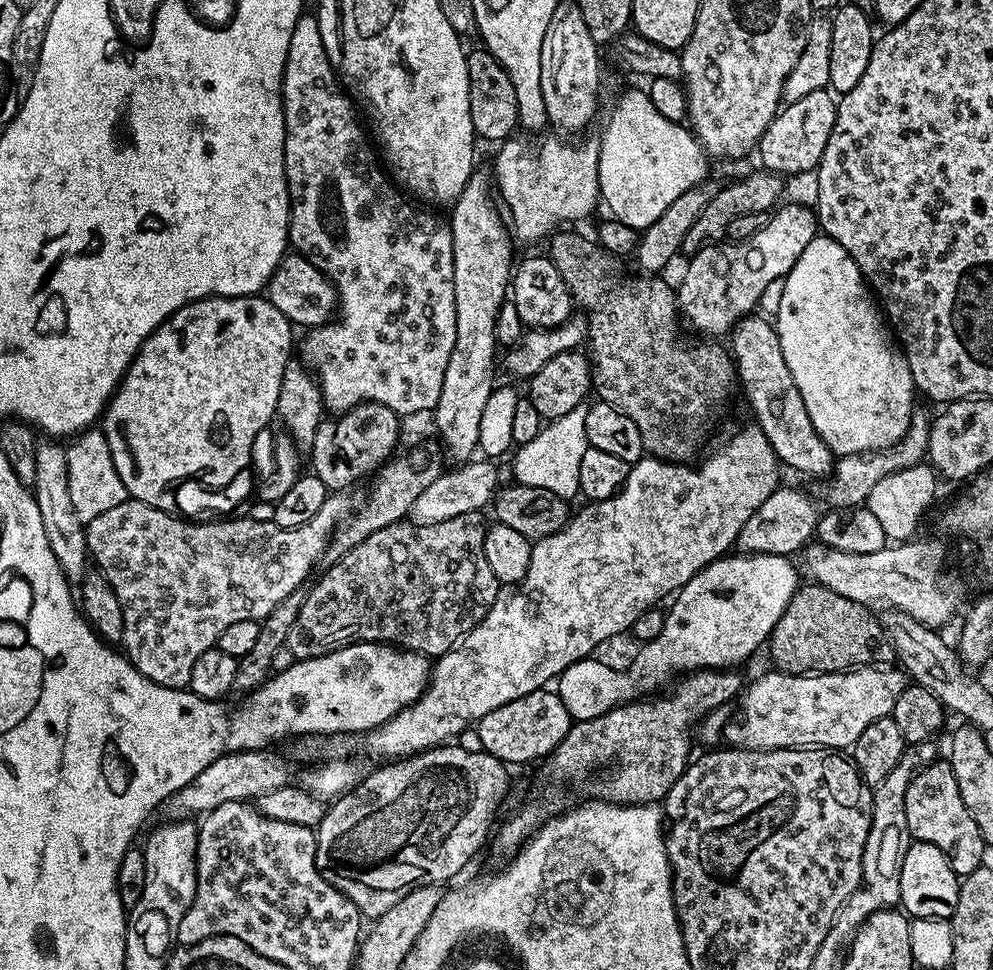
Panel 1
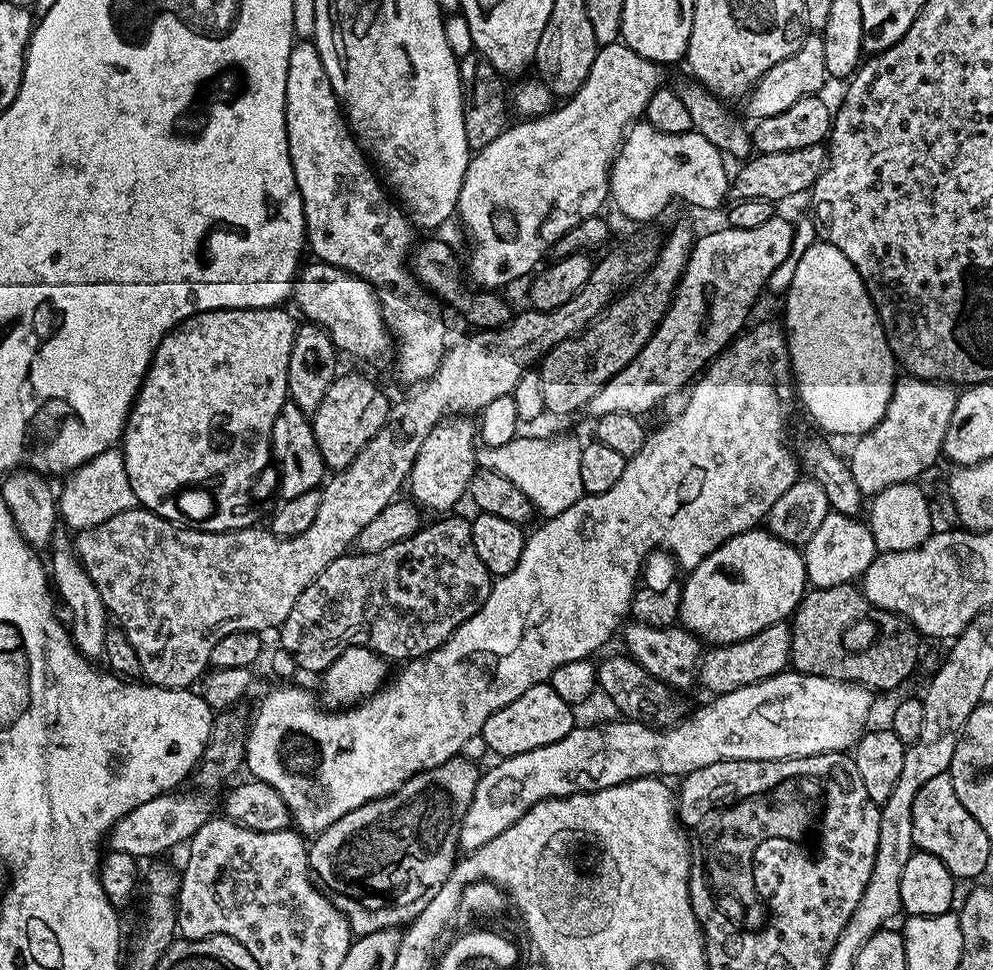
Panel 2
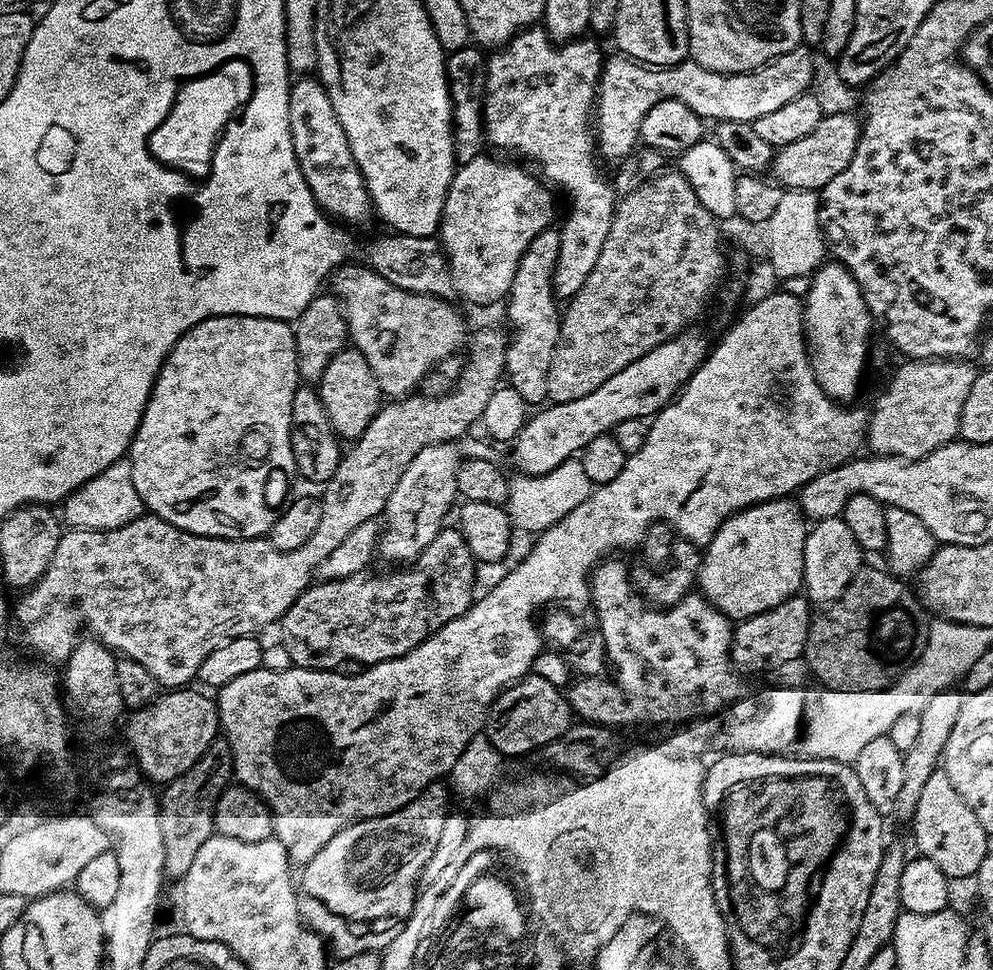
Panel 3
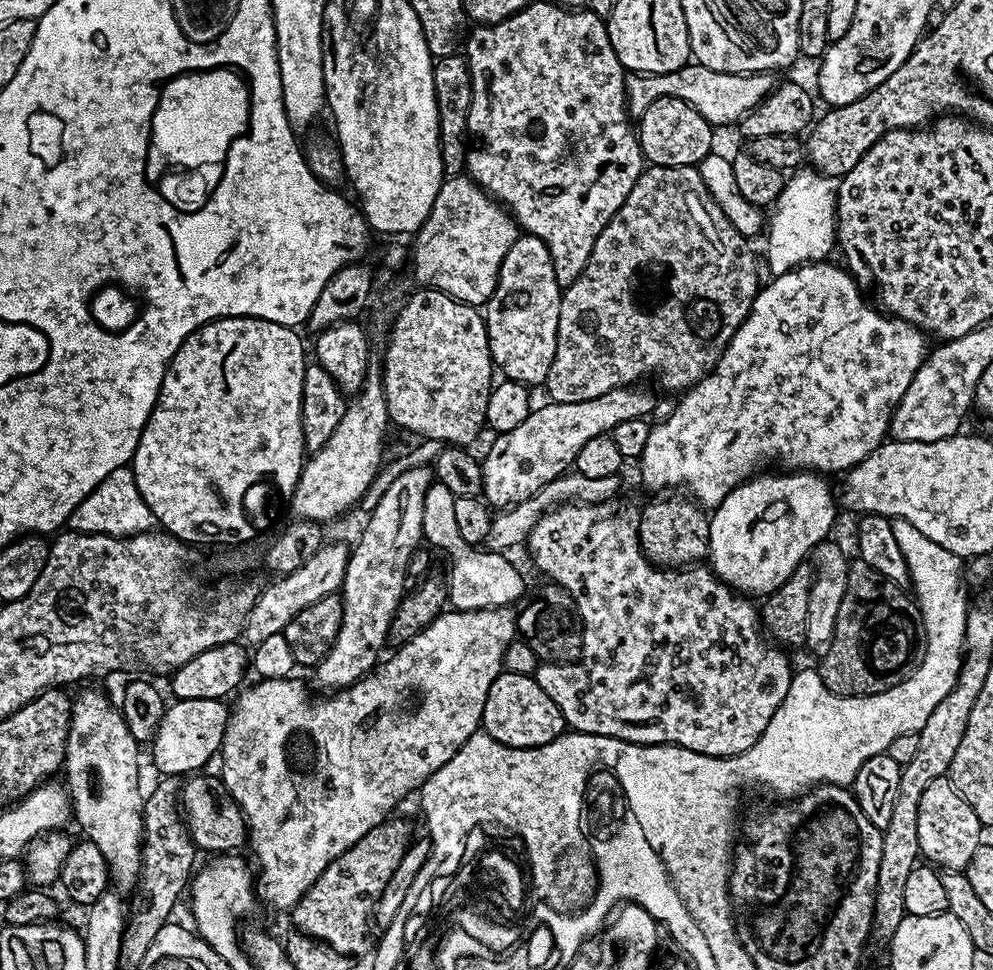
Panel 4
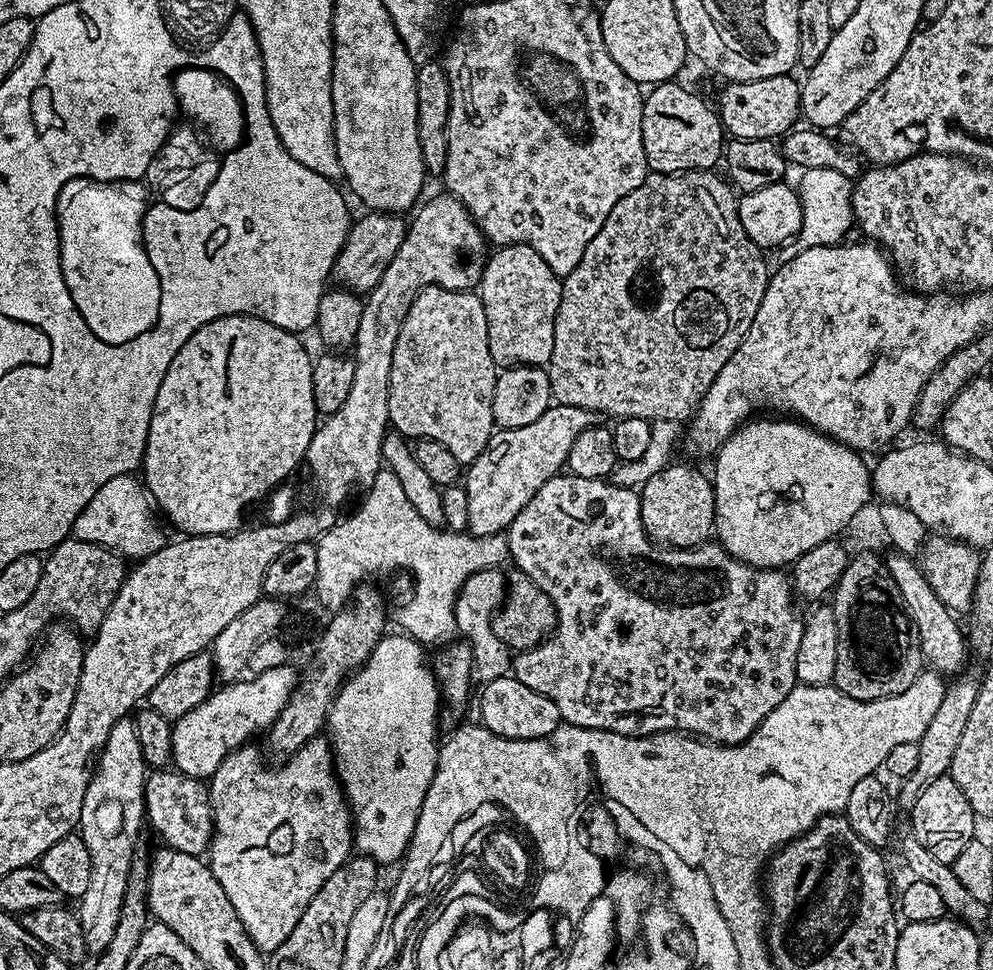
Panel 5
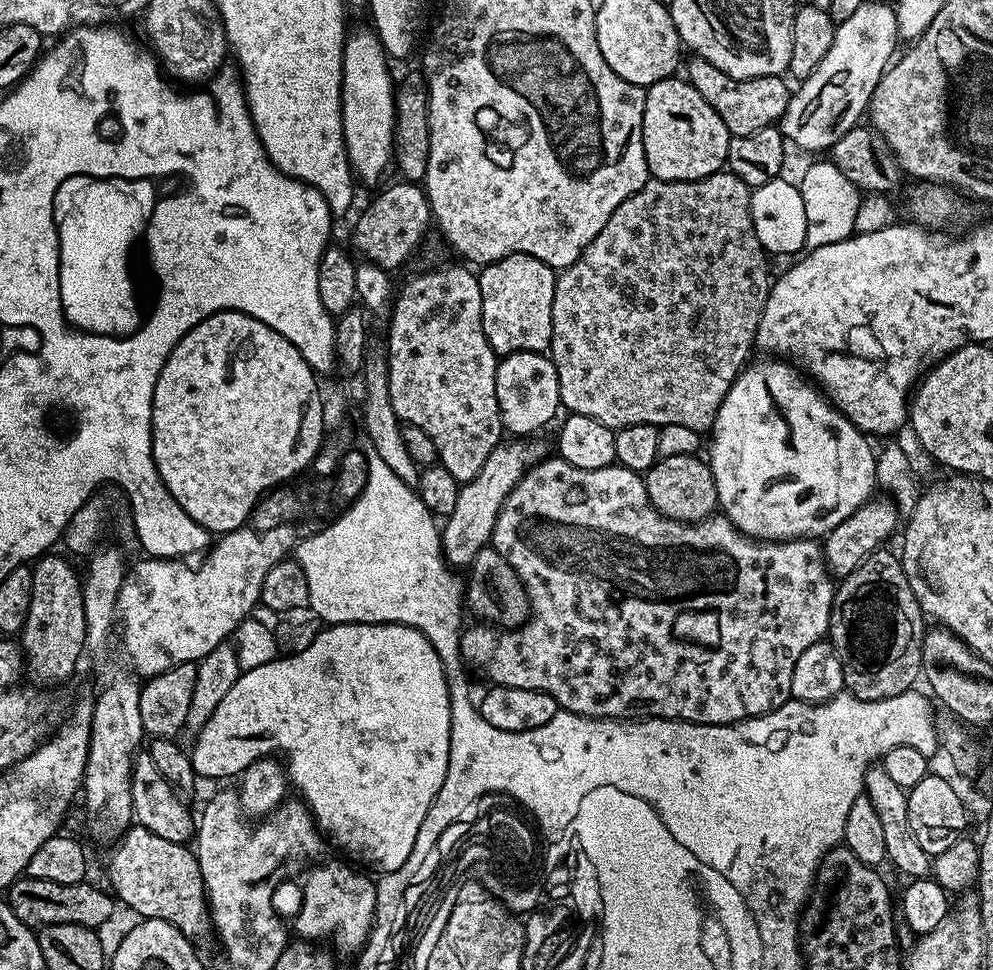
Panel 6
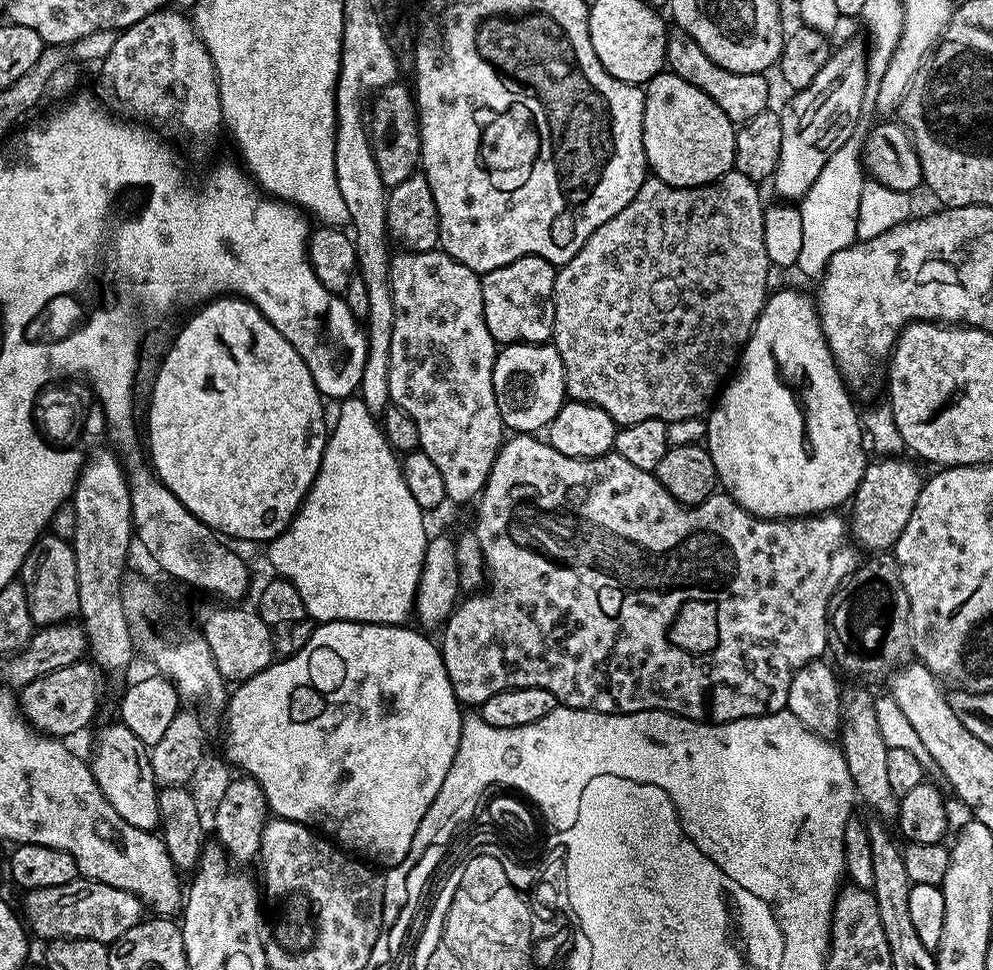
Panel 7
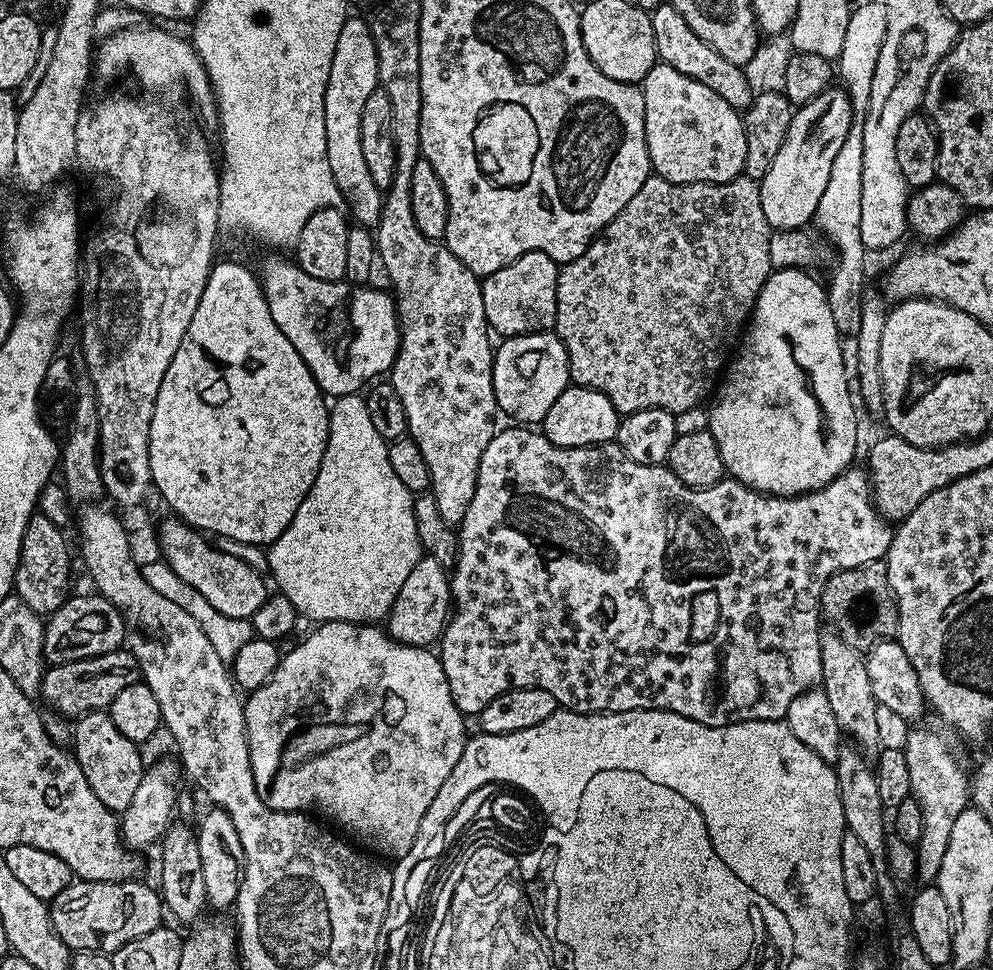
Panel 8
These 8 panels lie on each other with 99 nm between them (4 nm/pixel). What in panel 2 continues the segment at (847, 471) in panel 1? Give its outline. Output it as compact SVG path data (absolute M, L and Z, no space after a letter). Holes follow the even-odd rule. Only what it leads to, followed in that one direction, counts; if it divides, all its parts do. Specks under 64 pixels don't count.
M897 379L882 422L853 443L856 445L852 448L850 467L858 490L862 490L866 498L886 490L886 486L919 481L927 468L935 466L944 450L946 426L950 426L950 414L954 414L957 395L953 385L943 382Z

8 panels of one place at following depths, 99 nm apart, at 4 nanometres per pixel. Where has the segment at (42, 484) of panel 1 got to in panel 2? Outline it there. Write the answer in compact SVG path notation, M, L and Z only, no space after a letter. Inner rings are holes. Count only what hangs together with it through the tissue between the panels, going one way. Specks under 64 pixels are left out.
M57 530L52 533L50 541L50 553L52 552L50 583L59 603L63 607L65 604L69 614L72 615L70 631L76 649L89 660L96 662L103 657L106 646L106 630L110 627L108 605L102 602L102 594L98 594L98 586L94 586L94 582L90 582L90 574L86 574L80 557L76 554L73 537L67 531L64 531L65 533L63 531Z

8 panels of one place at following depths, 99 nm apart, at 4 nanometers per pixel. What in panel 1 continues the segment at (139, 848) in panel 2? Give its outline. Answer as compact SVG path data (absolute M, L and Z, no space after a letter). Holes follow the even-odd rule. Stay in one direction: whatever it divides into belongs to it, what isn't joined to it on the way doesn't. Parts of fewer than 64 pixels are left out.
M245 750L243 752L228 752L218 757L198 778L194 778L182 790L178 790L163 805L169 821L192 820L203 817L213 812L222 802L245 802L255 801L262 794L270 794L270 790L278 790L281 786L289 783L288 764L280 756L275 756L272 750Z

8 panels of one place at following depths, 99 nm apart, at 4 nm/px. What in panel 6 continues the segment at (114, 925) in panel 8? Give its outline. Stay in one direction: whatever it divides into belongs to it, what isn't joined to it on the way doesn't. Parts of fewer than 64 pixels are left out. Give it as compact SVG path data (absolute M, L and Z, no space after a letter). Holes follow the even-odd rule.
M25 874L6 890L6 899L16 917L33 930L39 930L45 924L77 924L99 929L100 924L106 923L111 918L112 904L114 905L113 897L105 892L95 888L91 882L83 884L42 882L42 878L30 878Z

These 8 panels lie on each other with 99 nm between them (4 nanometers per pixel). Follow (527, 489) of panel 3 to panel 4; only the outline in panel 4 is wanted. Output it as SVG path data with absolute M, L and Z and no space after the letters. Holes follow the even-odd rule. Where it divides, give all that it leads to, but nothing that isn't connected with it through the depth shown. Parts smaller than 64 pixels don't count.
M569 470L564 475L554 478L554 482L550 482L546 486L542 486L542 490L538 490L538 494L534 494L526 502L521 504L513 504L512 507L503 509L499 514L493 515L492 525L488 531L486 541L487 547L495 552L503 553L508 548L512 548L515 544L523 545L528 539L530 530L534 528L546 512L551 512L553 508L561 504L597 504L603 500L611 500L617 495L616 492L620 488L619 475L610 478L586 478L586 474Z

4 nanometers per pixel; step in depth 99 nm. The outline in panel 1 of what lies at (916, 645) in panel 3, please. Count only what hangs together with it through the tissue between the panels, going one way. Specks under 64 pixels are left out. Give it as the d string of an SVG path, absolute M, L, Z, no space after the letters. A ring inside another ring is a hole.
M811 582L797 587L782 618L778 618L766 648L772 651L772 660L776 663L773 665L792 676L884 666L894 656L892 643L871 607L842 598L842 594L834 594L834 590Z

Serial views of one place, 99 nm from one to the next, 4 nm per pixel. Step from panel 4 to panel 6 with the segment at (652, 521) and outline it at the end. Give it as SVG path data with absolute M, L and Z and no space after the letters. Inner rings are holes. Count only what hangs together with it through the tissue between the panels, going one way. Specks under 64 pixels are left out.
M674 454L673 456L660 456L653 468L643 473L644 488L648 491L650 502L666 518L677 520L683 524L696 524L699 520L705 520L717 511L718 490L714 486L714 474L711 463L707 459L699 460L699 455Z

